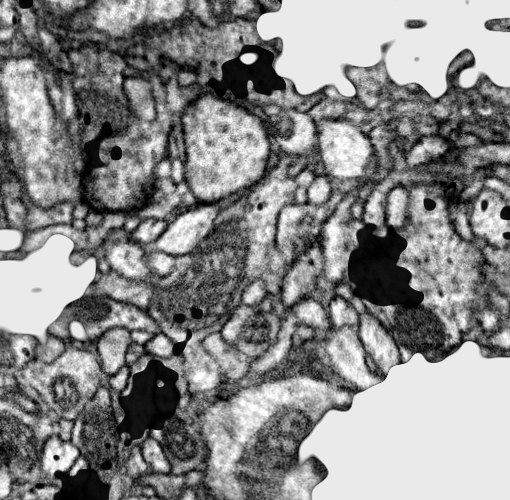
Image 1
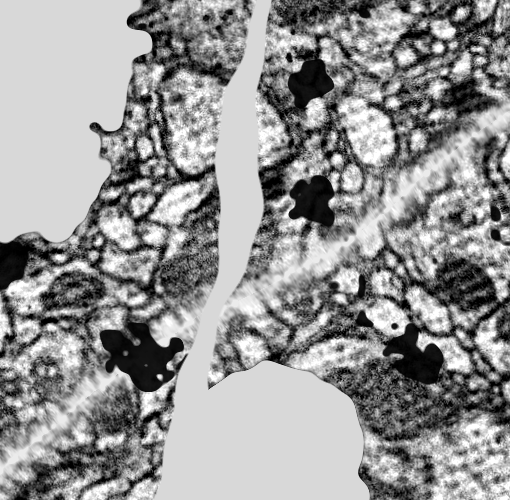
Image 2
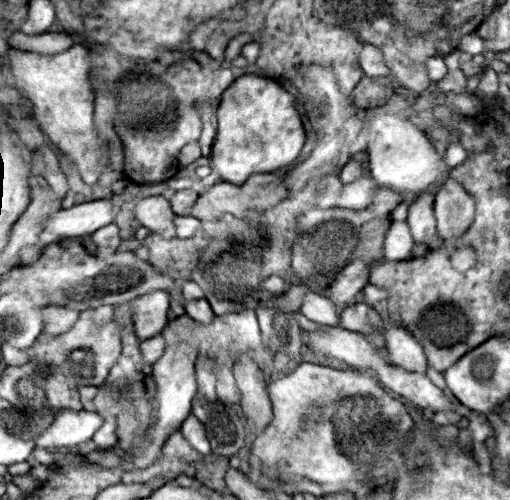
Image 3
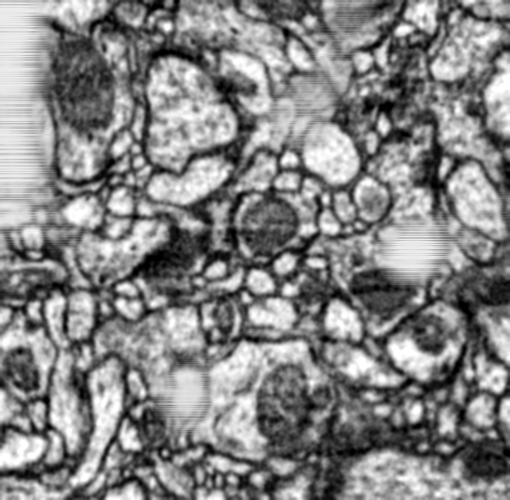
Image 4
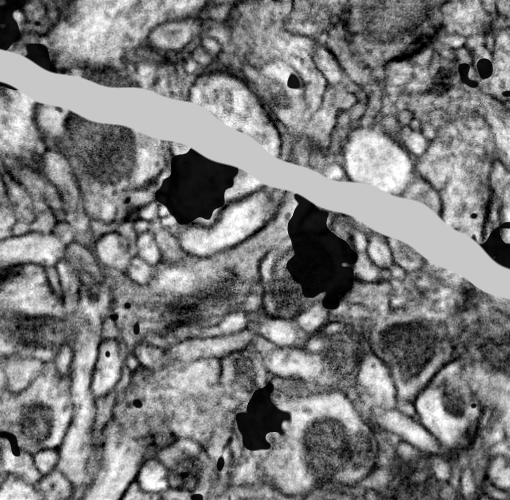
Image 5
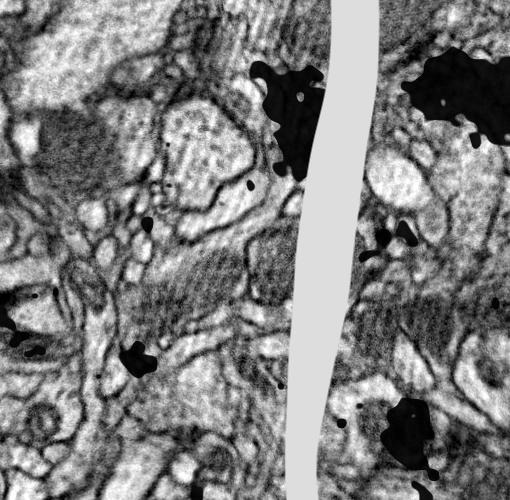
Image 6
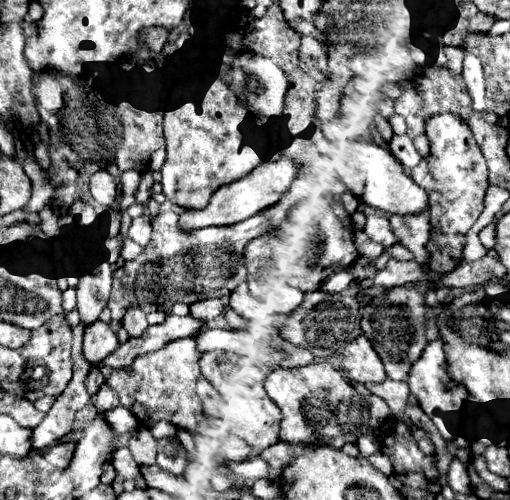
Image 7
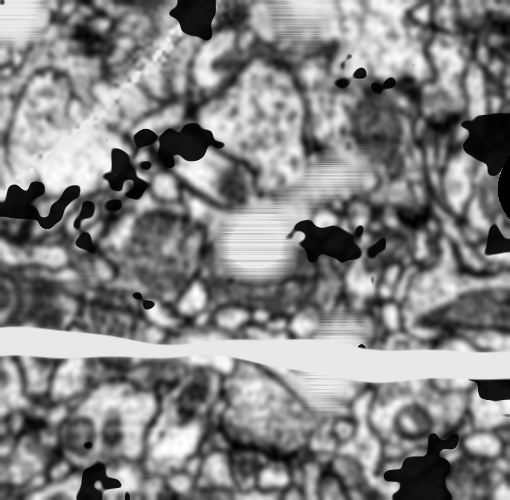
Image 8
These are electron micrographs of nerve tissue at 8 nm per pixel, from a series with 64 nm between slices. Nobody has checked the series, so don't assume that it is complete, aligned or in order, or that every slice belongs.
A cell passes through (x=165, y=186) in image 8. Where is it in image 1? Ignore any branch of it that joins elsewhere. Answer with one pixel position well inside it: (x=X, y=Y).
(x=319, y=193)

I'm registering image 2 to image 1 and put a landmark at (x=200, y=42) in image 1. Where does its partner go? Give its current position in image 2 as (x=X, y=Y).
(x=169, y=15)

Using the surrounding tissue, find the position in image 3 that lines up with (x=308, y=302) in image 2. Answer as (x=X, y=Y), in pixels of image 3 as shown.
(x=289, y=325)

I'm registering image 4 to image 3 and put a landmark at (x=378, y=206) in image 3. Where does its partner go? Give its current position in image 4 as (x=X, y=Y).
(x=308, y=192)

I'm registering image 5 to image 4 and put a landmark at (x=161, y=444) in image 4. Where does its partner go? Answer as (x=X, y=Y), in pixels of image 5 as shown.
(x=194, y=485)

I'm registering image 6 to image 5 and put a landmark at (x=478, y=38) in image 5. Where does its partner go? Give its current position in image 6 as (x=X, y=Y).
(x=475, y=40)

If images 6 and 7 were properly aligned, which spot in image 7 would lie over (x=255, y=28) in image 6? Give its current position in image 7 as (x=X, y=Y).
(x=293, y=12)

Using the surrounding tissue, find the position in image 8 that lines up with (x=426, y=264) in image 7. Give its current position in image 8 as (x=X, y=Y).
(x=33, y=241)

